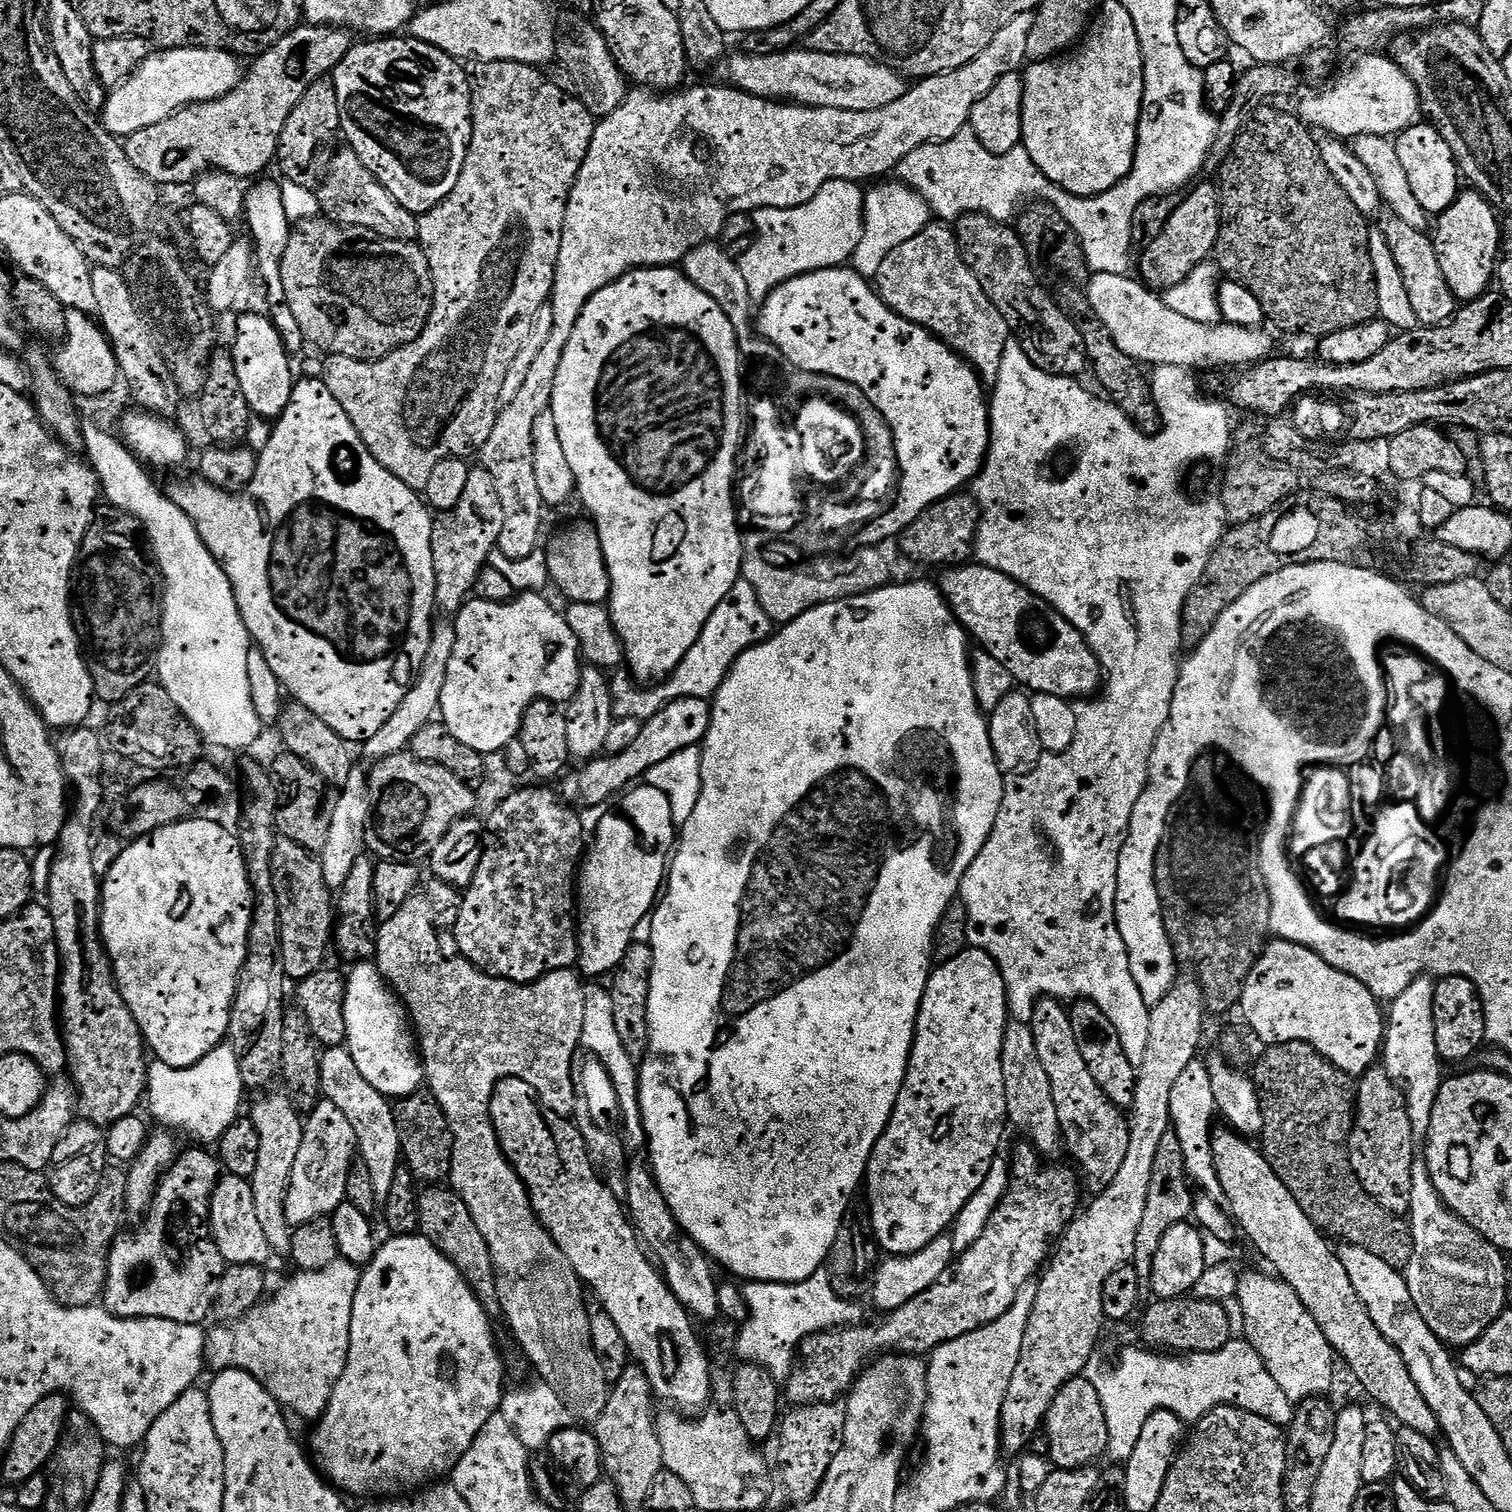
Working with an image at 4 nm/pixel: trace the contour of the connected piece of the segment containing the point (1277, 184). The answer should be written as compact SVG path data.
M1263 106L1253 115L1251 119L1245 122L1233 144L1232 152L1224 160L1224 165L1218 172L1218 187L1220 189L1220 233L1214 253L1214 263L1221 273L1224 272L1229 281L1242 285L1254 298L1258 298L1258 306L1262 306L1265 321L1277 333L1280 332L1305 332L1308 336L1319 338L1329 336L1335 332L1346 330L1350 326L1359 324L1371 324L1373 320L1379 317L1378 310L1378 286L1374 282L1374 266L1370 262L1370 246L1368 245L1368 234L1370 231L1369 217L1363 216L1350 202L1350 194L1334 182L1334 174L1326 170L1326 166L1320 157L1320 148L1317 137L1312 137L1309 125L1300 119L1299 115L1283 112L1280 108L1270 108L1272 106Z

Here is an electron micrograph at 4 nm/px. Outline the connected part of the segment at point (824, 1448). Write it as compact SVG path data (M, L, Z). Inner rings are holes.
M839 1399L829 1404L801 1404L791 1409L792 1413L785 1415L778 1424L778 1440L780 1436L780 1476L784 1479L784 1488L792 1502L803 1502L822 1486L826 1478L826 1470L830 1462L834 1462L834 1454L842 1450L842 1438L846 1434L847 1403Z

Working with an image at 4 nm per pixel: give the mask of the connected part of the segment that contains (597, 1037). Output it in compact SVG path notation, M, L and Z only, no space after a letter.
M596 982L589 983L584 990L584 1010L582 1017L582 1038L580 1039L583 1051L589 1052L598 1063L604 1067L608 1080L612 1083L612 1092L616 1095L616 1104L620 1107L620 1116L624 1119L624 1128L632 1139L636 1148L643 1149L646 1144L644 1123L640 1113L640 1073L637 1061L626 1054L622 1047L622 1038L614 1027L614 998L611 991L602 989Z

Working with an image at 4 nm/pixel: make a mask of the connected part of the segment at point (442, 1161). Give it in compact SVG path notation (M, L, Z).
M421 1090L401 1096L395 1101L392 1113L398 1126L398 1142L402 1153L403 1163L417 1181L428 1186L436 1186L447 1181L452 1174L452 1147L454 1138L450 1130L450 1122L432 1097L432 1093Z

